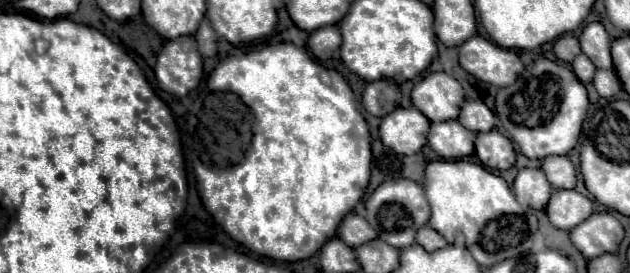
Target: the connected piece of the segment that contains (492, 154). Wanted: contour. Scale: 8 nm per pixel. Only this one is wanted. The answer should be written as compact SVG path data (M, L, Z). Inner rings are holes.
M493 129L491 133L477 135L475 153L483 165L497 169L497 171L511 169L517 159L513 143L505 135L501 135L497 129Z

